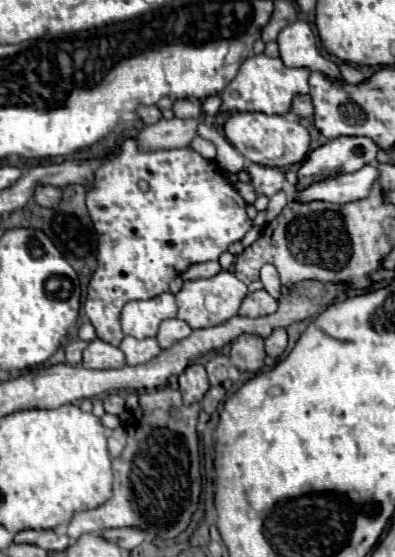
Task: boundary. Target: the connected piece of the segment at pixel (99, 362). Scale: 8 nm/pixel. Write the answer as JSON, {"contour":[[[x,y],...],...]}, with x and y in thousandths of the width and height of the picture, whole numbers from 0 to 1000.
{"contour":[[[241,609],[210,630],[210,659],[215,662],[301,662],[316,655],[311,634],[301,623],[261,616]]]}

